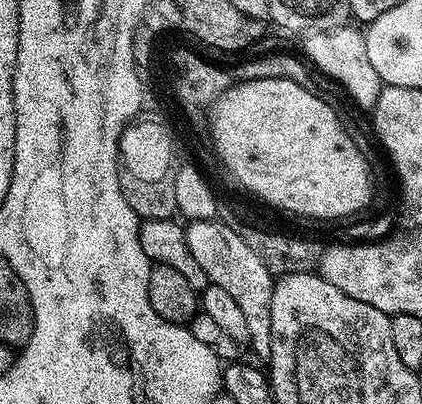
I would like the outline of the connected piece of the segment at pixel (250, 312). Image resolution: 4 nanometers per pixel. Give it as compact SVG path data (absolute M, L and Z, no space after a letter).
M218 218L190 221L183 229L183 237L189 246L189 254L193 254L197 266L205 270L208 281L221 286L221 290L226 290L237 301L237 307L241 309L245 323L249 325L249 347L255 352L260 352L263 358L270 357L273 277L265 263Z

